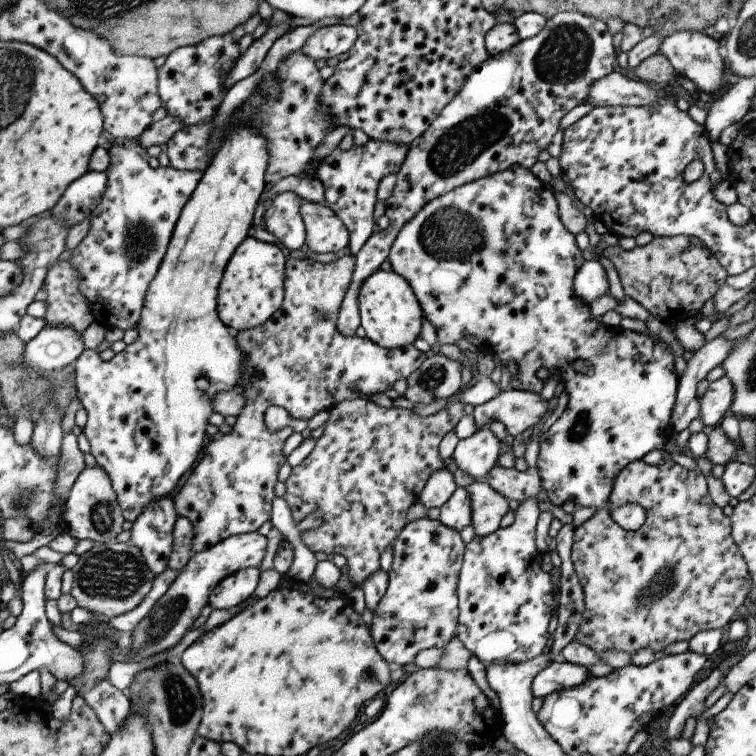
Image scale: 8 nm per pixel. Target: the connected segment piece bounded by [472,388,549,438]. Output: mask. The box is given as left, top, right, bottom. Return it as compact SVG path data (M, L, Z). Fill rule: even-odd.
M508 388L493 400L474 407L472 416L479 428L502 422L508 436L514 438L533 428L548 410L549 402L540 394Z

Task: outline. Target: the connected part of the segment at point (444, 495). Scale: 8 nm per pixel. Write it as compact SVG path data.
M448 468L438 469L430 478L428 478L422 492L420 493L419 501L426 508L434 508L444 506L448 502L448 498L456 492L456 482L454 475L448 471Z

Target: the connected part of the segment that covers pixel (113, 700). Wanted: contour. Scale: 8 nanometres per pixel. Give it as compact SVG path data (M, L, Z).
M110 680L98 682L92 690L80 694L86 704L95 710L100 722L109 734L114 734L120 730L120 726L128 720L130 716L131 702L125 691L120 691L110 684Z

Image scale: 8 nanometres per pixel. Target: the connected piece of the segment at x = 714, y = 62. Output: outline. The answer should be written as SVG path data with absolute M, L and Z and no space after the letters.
M682 31L664 37L660 53L672 63L678 76L690 78L698 90L706 94L716 94L723 91L732 81L726 74L721 48L721 40L717 36L710 37L700 31Z

